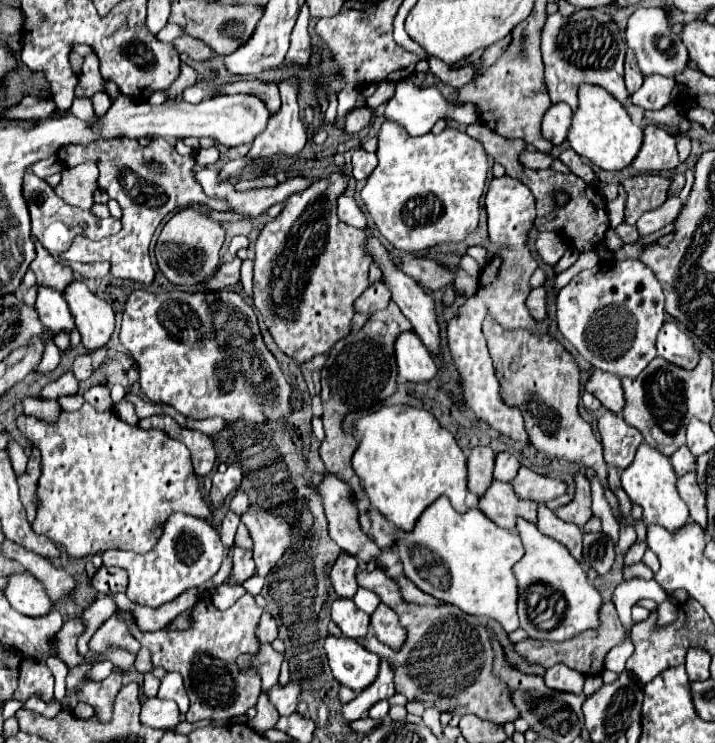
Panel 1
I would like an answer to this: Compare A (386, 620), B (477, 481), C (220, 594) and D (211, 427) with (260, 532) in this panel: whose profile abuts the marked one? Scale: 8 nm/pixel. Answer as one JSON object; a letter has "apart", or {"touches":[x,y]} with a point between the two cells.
{"A":"apart","B":"apart","C":"apart","D":"apart"}

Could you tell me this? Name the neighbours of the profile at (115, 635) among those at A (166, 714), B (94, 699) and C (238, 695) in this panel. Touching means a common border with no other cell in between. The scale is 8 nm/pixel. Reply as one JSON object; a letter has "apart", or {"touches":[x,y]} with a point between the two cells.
{"A":"apart","B":"apart","C":{"touches":[128,629]}}

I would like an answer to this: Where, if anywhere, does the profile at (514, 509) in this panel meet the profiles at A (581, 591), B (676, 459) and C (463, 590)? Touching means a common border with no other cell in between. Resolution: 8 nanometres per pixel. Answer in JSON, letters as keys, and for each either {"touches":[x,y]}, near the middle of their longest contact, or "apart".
{"A":{"touches":[524,519]},"B":"apart","C":{"touches":[494,521]}}

